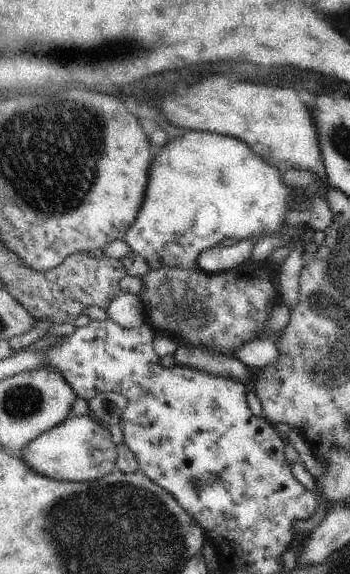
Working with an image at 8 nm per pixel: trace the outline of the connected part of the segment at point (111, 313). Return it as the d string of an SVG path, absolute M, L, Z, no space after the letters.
M123 293L119 298L111 300L106 313L109 319L129 330L139 328L147 323L147 314L141 298L133 293Z

